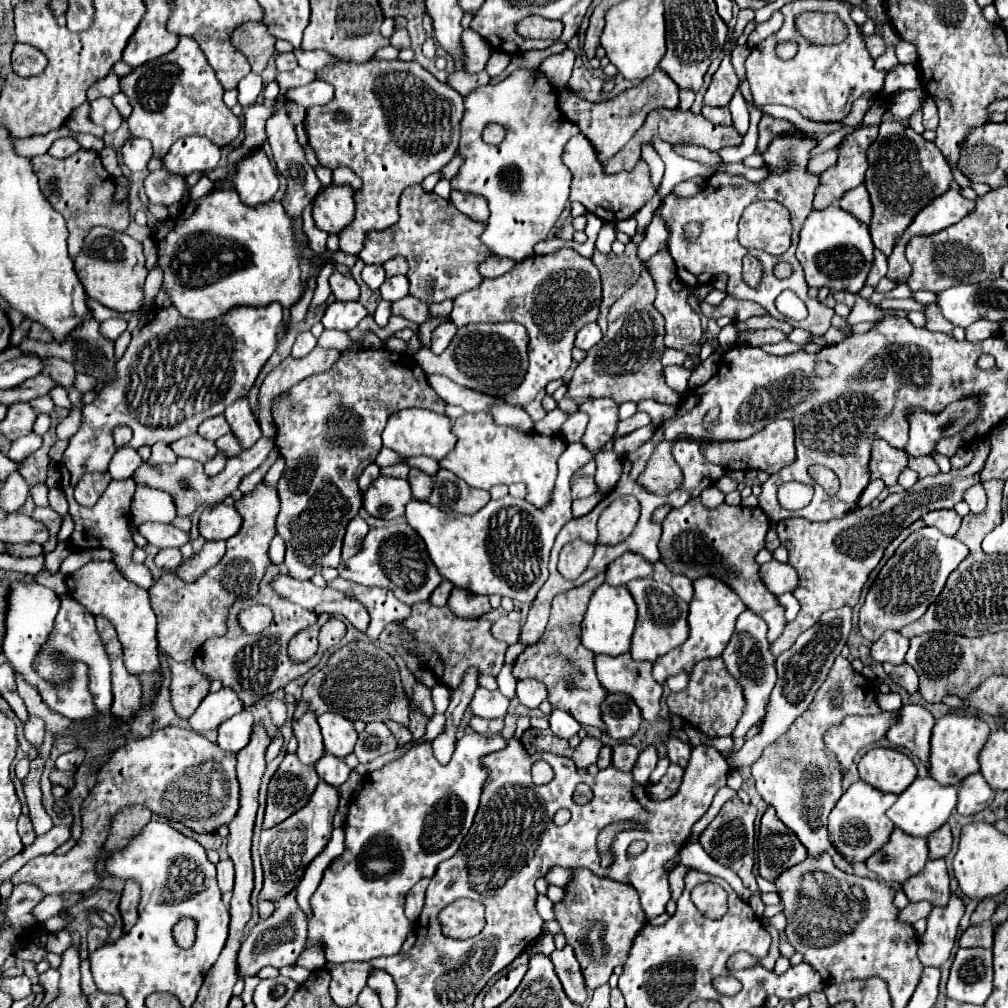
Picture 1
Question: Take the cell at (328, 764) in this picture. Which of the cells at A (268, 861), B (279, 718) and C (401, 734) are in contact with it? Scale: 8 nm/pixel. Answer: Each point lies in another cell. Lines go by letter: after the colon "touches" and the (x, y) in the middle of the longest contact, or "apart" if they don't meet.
A: touches (328, 783)
B: apart
C: apart

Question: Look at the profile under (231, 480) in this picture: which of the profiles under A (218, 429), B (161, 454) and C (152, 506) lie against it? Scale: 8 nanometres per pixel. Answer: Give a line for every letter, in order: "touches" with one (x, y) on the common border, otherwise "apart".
A: apart
B: touches (162, 465)
C: touches (164, 492)

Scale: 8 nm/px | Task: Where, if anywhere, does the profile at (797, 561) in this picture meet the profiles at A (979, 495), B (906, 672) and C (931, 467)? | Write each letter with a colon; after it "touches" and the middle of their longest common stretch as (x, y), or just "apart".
A: touches (968, 489)
B: apart
C: touches (929, 475)

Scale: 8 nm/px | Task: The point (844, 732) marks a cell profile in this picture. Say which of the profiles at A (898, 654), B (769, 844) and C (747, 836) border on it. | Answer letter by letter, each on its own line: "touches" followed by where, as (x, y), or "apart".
A: apart
B: apart
C: apart

